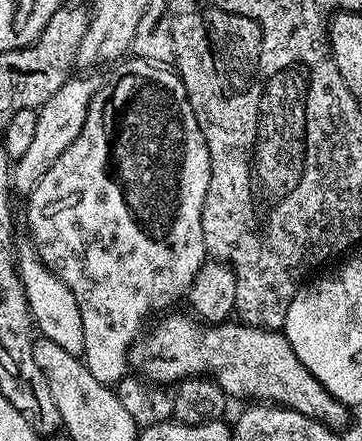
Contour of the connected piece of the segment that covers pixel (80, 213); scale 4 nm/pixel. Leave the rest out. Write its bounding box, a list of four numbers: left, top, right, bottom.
[26,58,209,380]

